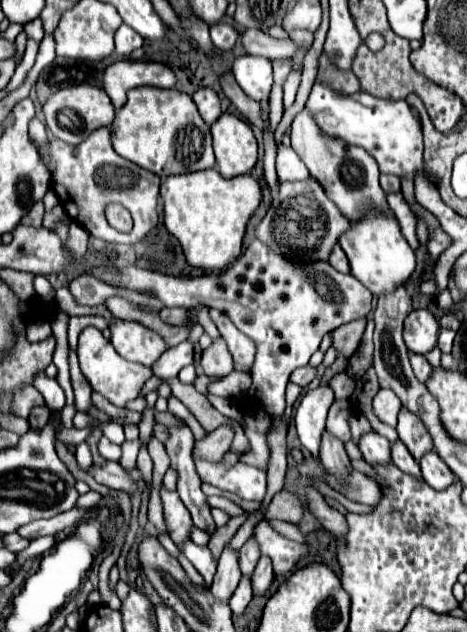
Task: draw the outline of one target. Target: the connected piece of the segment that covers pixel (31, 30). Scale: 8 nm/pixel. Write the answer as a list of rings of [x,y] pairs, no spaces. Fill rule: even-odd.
[[[35,18],[33,22],[25,24],[25,26],[23,26],[23,32],[27,34],[27,38],[29,38],[29,40],[41,42],[41,40],[43,40],[43,24],[41,24],[41,20],[39,20],[39,18]]]

